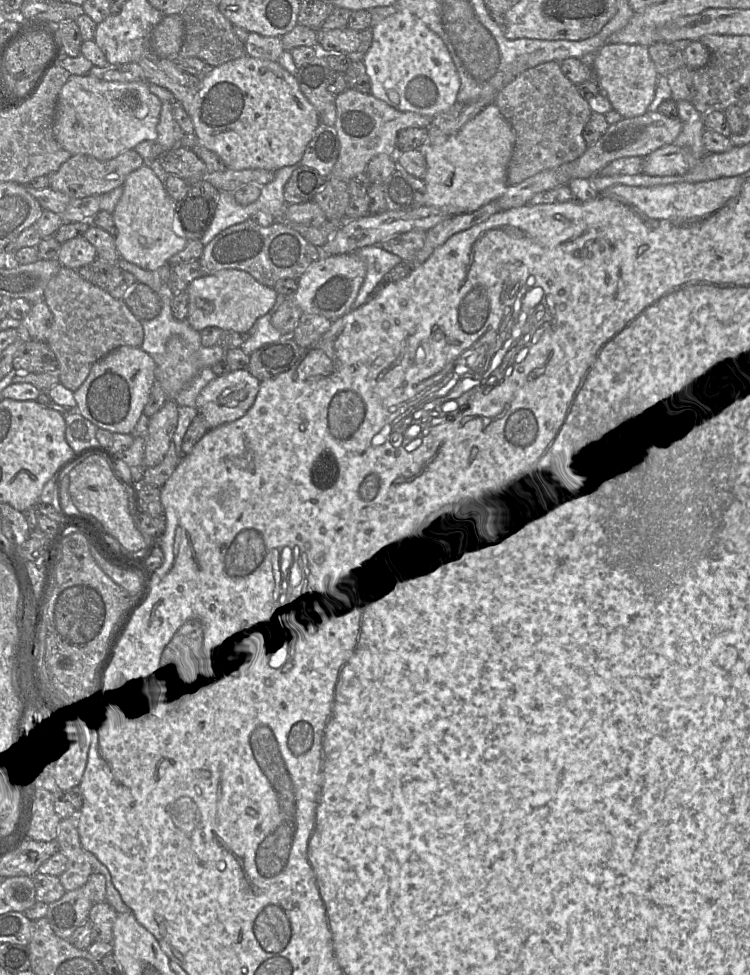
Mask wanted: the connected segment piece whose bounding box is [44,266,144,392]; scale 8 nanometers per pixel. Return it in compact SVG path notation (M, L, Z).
M61 266L44 291L53 323L47 344L59 363L59 382L72 392L86 380L92 365L120 346L140 347L144 330L123 299L113 298L80 276L77 270Z

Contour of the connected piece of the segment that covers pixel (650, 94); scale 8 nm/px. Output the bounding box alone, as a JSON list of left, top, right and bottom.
[592,43,658,118]

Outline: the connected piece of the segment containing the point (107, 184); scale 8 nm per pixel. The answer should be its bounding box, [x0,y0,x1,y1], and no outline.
[49,149,145,199]

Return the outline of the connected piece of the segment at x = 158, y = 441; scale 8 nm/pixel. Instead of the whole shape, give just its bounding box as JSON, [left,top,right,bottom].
[144,399,178,468]

